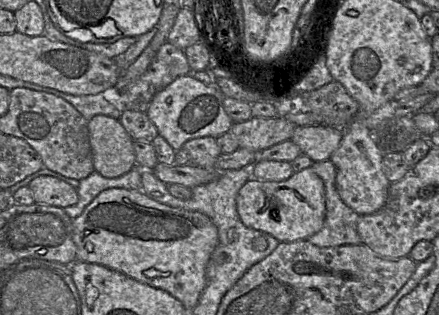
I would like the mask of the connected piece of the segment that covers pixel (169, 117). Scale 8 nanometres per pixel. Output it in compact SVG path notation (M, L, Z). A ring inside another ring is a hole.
M190 75L176 78L161 89L149 103L146 114L174 150L193 138L217 138L230 131L234 122L224 110L224 95L218 86L208 86Z

